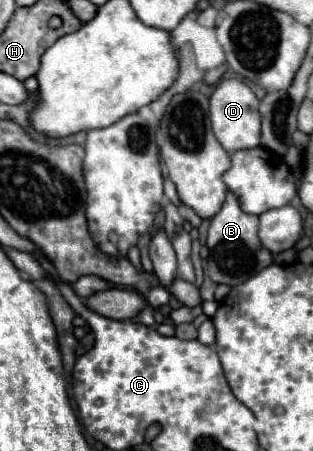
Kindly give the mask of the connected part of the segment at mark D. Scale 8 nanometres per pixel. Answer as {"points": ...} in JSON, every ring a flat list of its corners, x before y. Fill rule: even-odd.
{"points":[[225,79,215,87,209,99,209,117,211,117,215,139,221,143,221,147,227,153,235,153,235,151,251,149,259,145,261,117,259,117,257,107,259,107,259,99,251,91,251,87,239,79]]}

